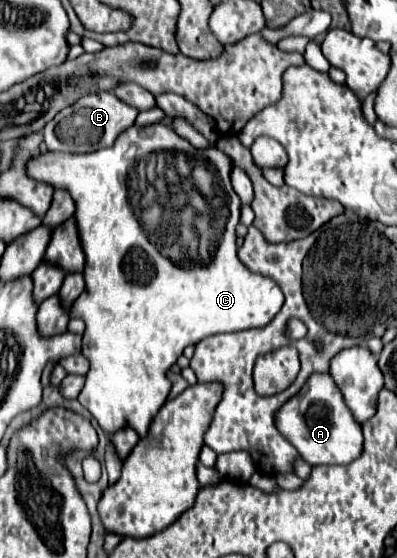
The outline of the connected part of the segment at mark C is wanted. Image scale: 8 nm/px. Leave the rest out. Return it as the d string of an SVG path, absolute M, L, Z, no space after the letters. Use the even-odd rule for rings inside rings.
M131 126L111 148L91 154L43 152L27 164L33 180L53 184L55 190L67 188L75 202L73 216L85 252L85 292L73 302L71 312L73 318L81 318L87 324L83 356L89 358L91 364L79 402L95 416L107 434L117 432L125 424L131 424L139 436L147 434L149 422L165 404L171 388L165 372L177 362L185 346L219 332L261 328L269 324L283 306L279 286L261 274L249 272L237 256L235 226L240 220L241 201L231 184L232 161L217 147L216 152L206 152L206 160L219 174L219 185L227 194L231 216L213 260L189 270L179 268L161 256L145 236L127 200L129 164L123 154L159 150L187 153L189 148L189 142L177 136L171 126ZM233 204L237 204L239 212L231 210Z

